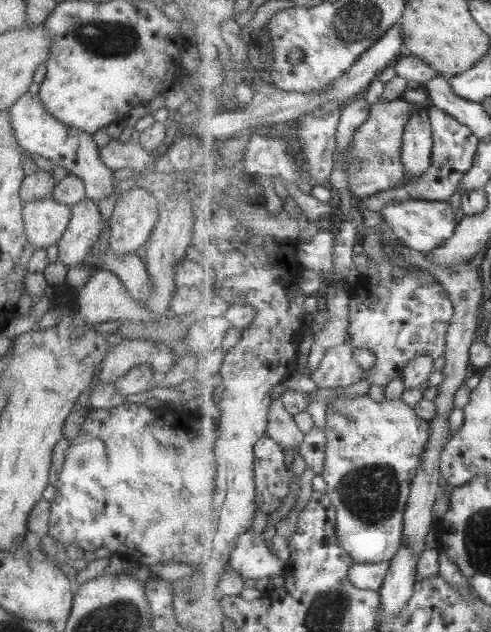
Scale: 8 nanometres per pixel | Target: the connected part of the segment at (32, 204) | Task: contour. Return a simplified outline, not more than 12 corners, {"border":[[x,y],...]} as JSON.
{"border":[[50,197],[22,203],[28,241],[55,244],[67,228],[70,206]]}

